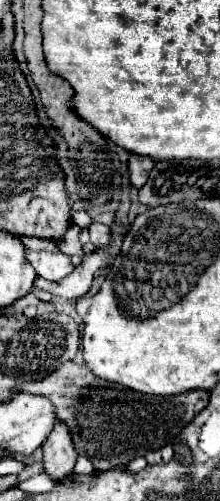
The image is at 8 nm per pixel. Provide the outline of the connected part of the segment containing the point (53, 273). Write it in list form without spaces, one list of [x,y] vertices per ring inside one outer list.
[[[27,251],[27,259],[31,261],[31,265],[35,267],[37,275],[47,279],[47,281],[61,281],[63,277],[67,277],[75,267],[71,265],[71,257],[63,255],[63,253],[35,253],[35,251]]]

